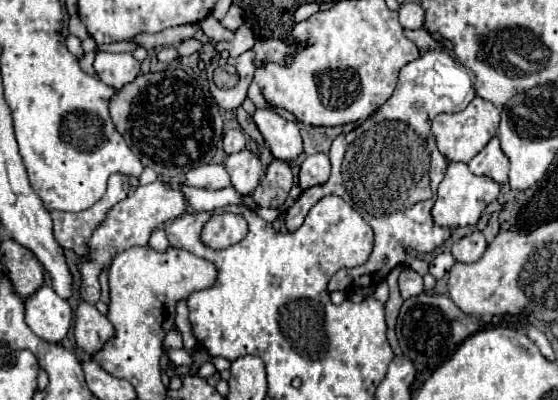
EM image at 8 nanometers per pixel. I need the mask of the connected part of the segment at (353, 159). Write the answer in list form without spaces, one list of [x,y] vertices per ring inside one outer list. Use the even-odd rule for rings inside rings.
[[[428,50],[400,70],[394,94],[378,112],[374,112],[362,126],[344,134],[344,142],[342,134],[332,142],[328,152],[332,162],[330,180],[322,186],[304,190],[286,210],[286,226],[294,232],[320,196],[336,194],[356,208],[372,226],[374,250],[370,258],[358,268],[338,270],[328,282],[330,292],[378,286],[398,264],[406,264],[422,276],[428,274],[428,262],[418,260],[414,252],[434,252],[452,234],[452,228],[438,226],[430,214],[436,202],[436,188],[448,166],[448,160],[438,152],[436,142],[432,140],[430,124],[432,118],[442,112],[462,112],[474,98],[476,90],[472,72],[450,58],[448,52]]]

